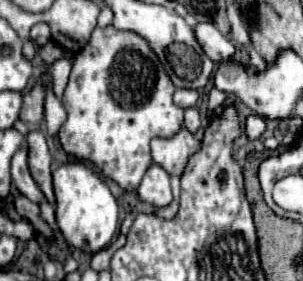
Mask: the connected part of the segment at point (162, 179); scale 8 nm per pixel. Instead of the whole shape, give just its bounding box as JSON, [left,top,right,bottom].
[138,163,172,207]

